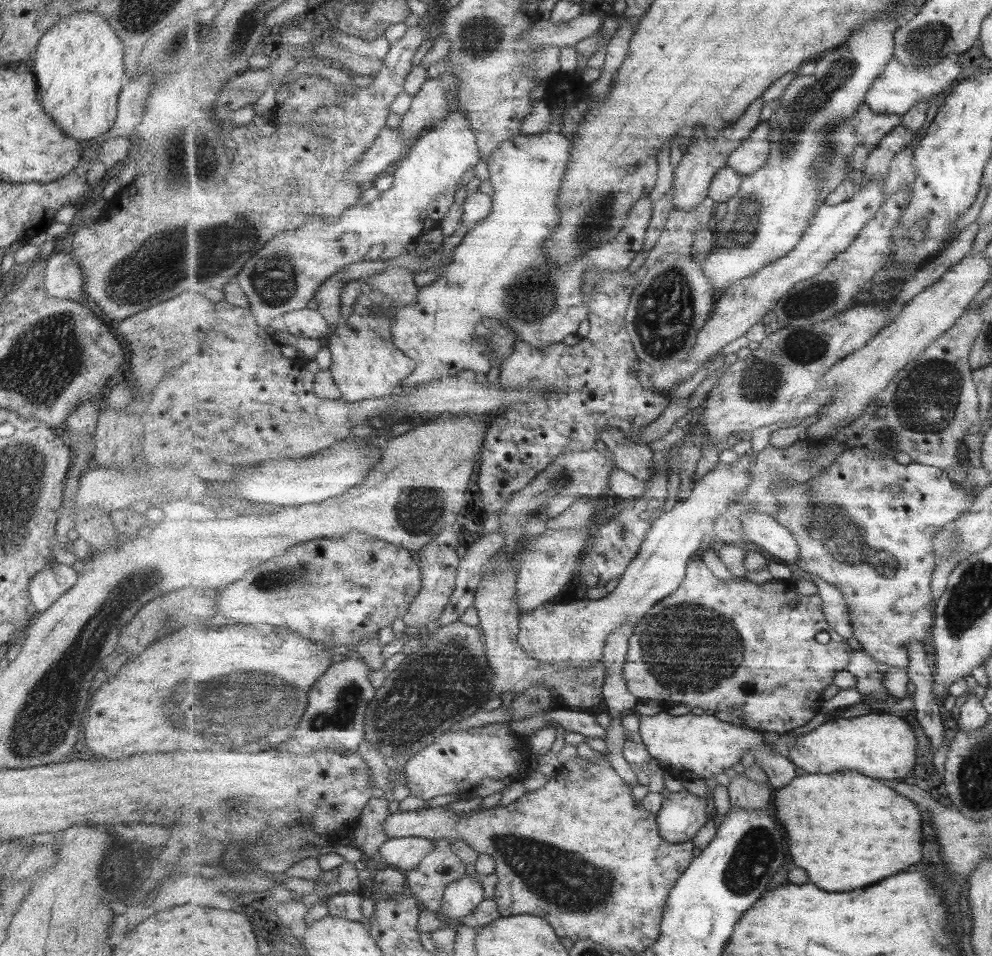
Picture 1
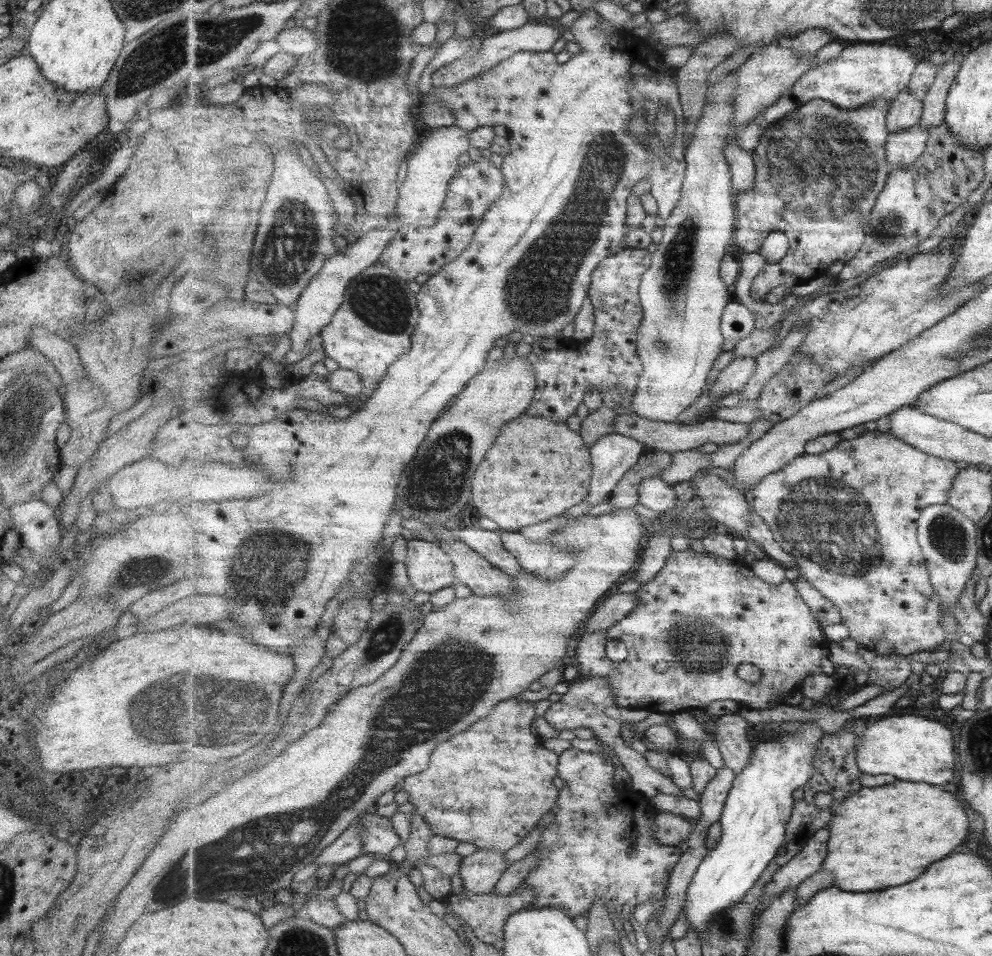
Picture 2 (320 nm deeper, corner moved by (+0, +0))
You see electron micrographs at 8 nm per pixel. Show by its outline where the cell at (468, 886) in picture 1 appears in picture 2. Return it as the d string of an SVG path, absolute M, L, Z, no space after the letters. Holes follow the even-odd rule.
M478 849L462 862L460 876L463 886L477 894L495 892L496 884L510 867L507 856L499 851Z

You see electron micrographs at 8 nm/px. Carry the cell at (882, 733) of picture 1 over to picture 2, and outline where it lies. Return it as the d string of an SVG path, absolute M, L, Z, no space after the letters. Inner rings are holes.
M891 715L873 721L857 745L858 765L864 773L902 781L949 784L955 778L958 752L946 725L920 715Z

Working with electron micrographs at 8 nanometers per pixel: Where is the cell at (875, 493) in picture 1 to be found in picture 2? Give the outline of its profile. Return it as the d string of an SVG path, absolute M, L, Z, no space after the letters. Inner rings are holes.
M874 430L861 434L853 440L839 442L832 450L819 455L804 453L794 459L786 468L771 474L771 476L765 476L763 482L759 482L759 485L746 492L746 499L753 510L770 526L775 540L791 556L796 558L796 566L800 570L801 578L808 581L816 590L821 592L822 596L829 598L840 608L842 623L852 630L851 637L860 646L875 651L879 655L916 656L937 648L937 644L943 644L948 633L942 625L942 598L938 592L935 592L934 585L931 584L930 568L922 551L922 545L918 541L918 521L921 519L925 508L935 504L949 504L950 492L959 472L961 470L953 460L941 459L917 450L914 446L899 440L899 437L891 432L884 433Z

